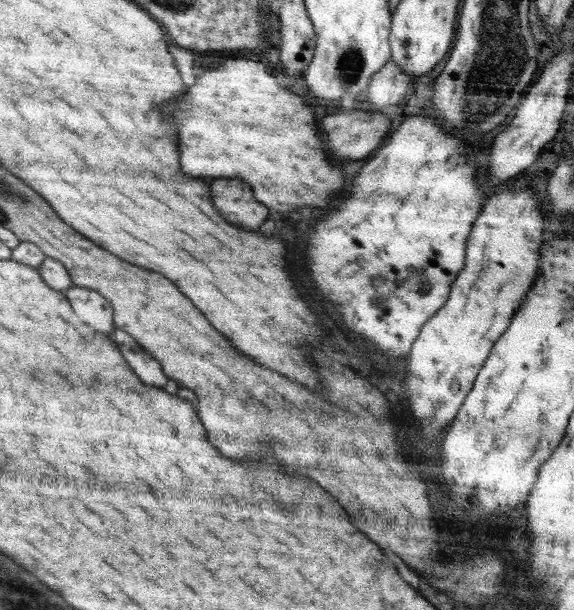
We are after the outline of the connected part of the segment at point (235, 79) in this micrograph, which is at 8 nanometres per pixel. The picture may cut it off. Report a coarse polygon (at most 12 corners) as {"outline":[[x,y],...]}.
{"outline":[[231,58],[163,116],[189,176],[279,212],[345,186],[313,112]]}

